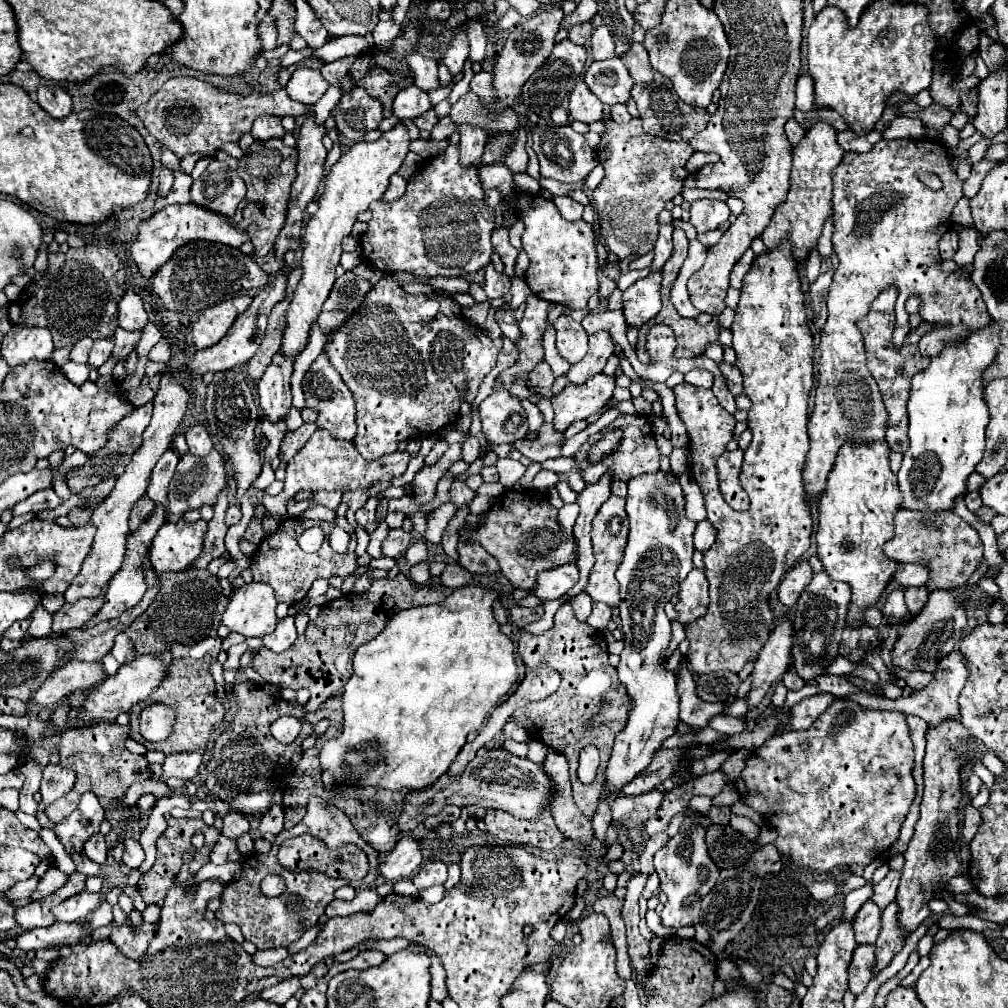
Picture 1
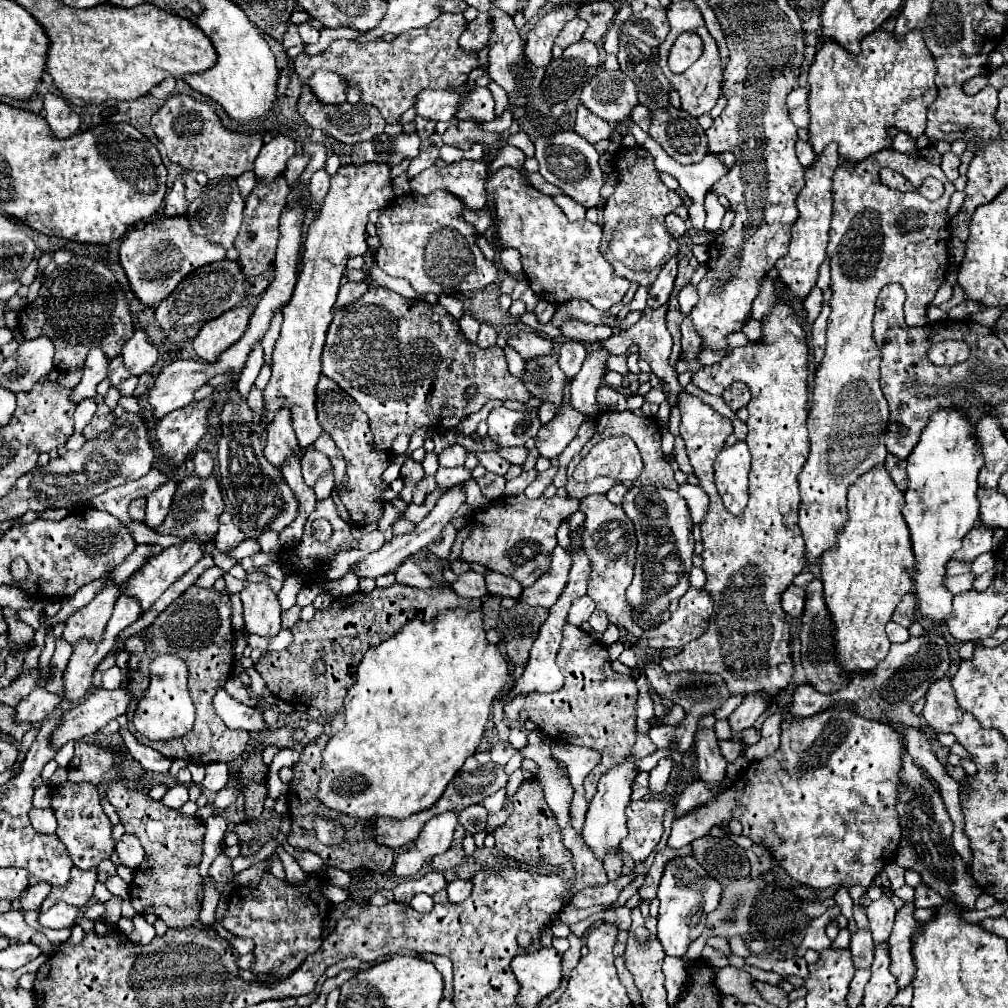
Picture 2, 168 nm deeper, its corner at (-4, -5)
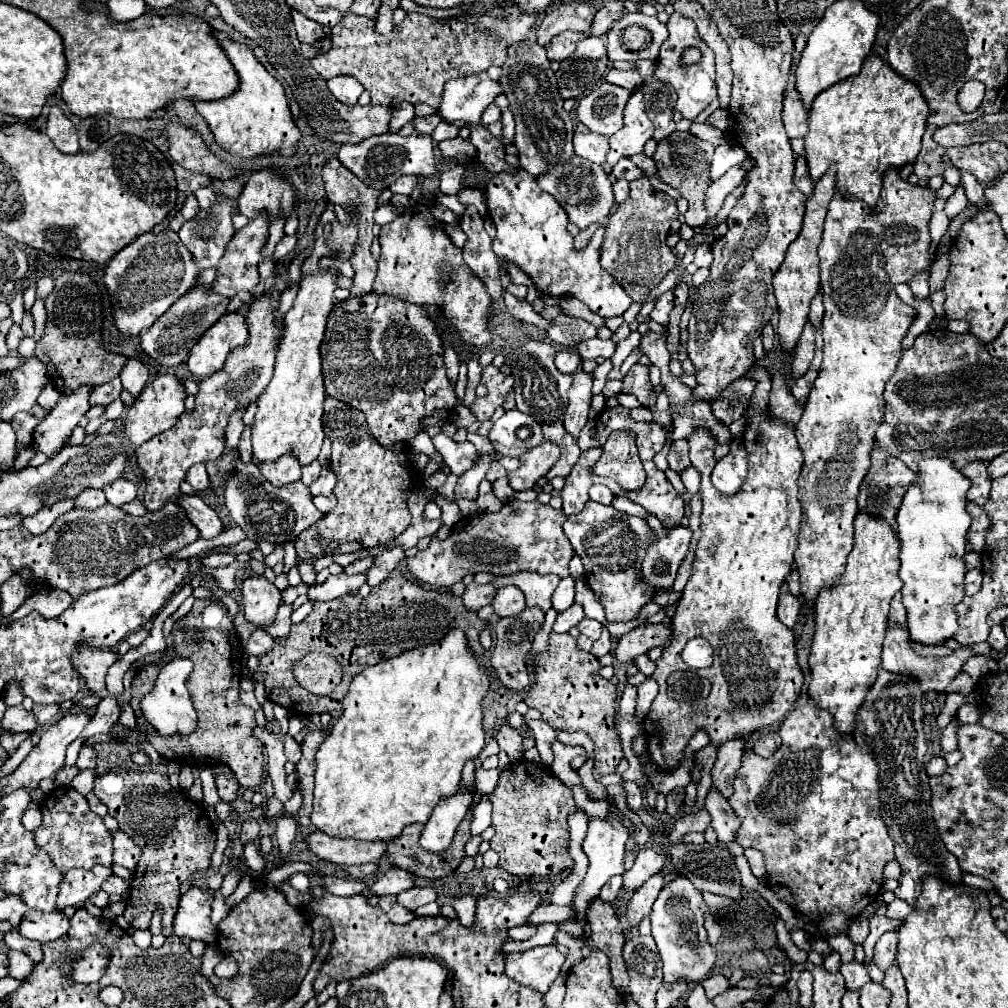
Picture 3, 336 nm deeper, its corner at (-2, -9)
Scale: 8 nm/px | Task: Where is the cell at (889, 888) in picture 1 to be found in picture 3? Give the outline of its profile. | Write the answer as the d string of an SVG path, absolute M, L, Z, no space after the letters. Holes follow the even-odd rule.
M888 931L878 939L878 943L874 947L874 961L882 971L886 971L888 965L892 965L894 957L896 957L896 947L898 947L896 931Z

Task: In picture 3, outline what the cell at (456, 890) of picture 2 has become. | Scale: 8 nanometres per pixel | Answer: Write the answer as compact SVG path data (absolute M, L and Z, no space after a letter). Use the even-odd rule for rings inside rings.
M458 895L452 899L452 907L462 921L462 925L470 925L474 921L474 909L476 909L476 897L474 895Z

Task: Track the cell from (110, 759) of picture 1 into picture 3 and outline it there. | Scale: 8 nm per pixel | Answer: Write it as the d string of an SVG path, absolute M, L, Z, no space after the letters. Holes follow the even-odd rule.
M82 745L80 755L78 755L78 761L76 761L76 767L78 767L80 771L82 771L82 769L94 769L94 767L96 767L96 751L94 751L94 747Z

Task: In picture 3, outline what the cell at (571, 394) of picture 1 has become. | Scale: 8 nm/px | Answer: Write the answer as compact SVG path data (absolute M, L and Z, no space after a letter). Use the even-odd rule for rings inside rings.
M544 441L520 457L520 469L508 473L510 487L514 491L530 489L540 477L544 477L560 457L560 447L552 441Z

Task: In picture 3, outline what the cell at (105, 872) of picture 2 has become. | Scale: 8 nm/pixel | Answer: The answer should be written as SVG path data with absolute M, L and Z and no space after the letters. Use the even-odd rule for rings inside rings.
M110 875L106 881L104 881L104 885L102 885L102 889L108 893L108 895L112 895L112 893L118 893L118 895L124 895L126 891L128 891L128 881L124 881L124 879L120 879L120 877L116 877L116 875Z

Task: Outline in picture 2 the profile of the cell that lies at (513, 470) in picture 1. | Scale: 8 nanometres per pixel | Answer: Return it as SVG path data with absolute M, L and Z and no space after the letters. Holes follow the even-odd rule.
M476 453L476 459L484 469L498 473L498 475L506 475L506 471L510 467L508 461L504 461L498 453Z

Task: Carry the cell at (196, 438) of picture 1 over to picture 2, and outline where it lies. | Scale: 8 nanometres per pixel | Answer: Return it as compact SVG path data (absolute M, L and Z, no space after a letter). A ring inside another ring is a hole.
M198 451L198 453L194 453L192 459L194 459L194 463L196 463L196 475L198 475L198 477L210 477L210 475L212 475L214 461L212 461L210 453Z

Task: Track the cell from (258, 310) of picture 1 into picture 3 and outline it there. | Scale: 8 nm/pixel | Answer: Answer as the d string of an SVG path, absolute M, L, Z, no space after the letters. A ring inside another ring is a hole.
M164 373L158 375L152 383L148 383L142 393L136 397L132 409L128 409L124 413L124 431L128 435L128 439L134 443L134 447L140 447L144 441L152 439L158 433L164 433L166 429L170 429L172 425L176 425L178 417L184 413L184 403L186 403L186 387L180 379L176 379L176 375L172 373Z

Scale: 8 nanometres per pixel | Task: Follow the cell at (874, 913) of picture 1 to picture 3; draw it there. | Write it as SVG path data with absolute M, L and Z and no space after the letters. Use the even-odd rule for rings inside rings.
M854 959L846 965L842 965L840 973L846 979L846 989L860 989L862 985L866 985L870 981L870 975L868 975L864 963L858 963Z

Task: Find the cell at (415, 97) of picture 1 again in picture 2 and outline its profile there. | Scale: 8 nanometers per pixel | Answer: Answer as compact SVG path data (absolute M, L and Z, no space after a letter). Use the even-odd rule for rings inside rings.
M470 79L466 81L464 85L464 91L434 91L434 89L426 89L418 95L418 101L416 101L416 111L418 115L422 115L424 119L430 119L430 121L450 121L456 117L464 97L468 93L472 93L476 87L476 83Z

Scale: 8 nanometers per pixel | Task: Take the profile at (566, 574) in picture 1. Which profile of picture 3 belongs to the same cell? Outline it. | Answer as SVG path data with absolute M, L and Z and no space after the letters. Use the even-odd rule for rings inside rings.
M520 573L514 577L504 577L506 581L502 585L518 585L522 593L526 595L526 605L528 607L540 607L540 609L550 609L550 597L556 591L560 577L558 575L536 575L536 573Z

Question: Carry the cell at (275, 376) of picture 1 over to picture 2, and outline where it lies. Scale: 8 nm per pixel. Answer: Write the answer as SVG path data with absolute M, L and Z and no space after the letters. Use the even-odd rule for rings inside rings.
M286 409L278 411L278 415L274 417L274 421L268 427L268 439L266 439L266 447L264 447L264 457L274 465L274 467L284 467L286 461L290 457L300 459L300 445L294 437L294 429L292 429L292 421L290 421L290 413Z

